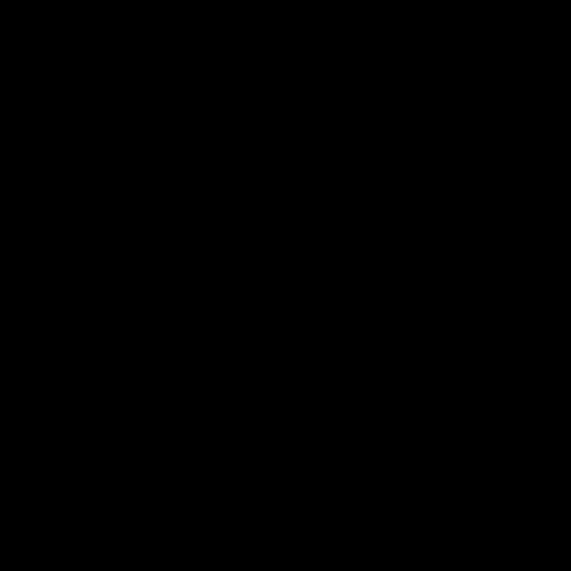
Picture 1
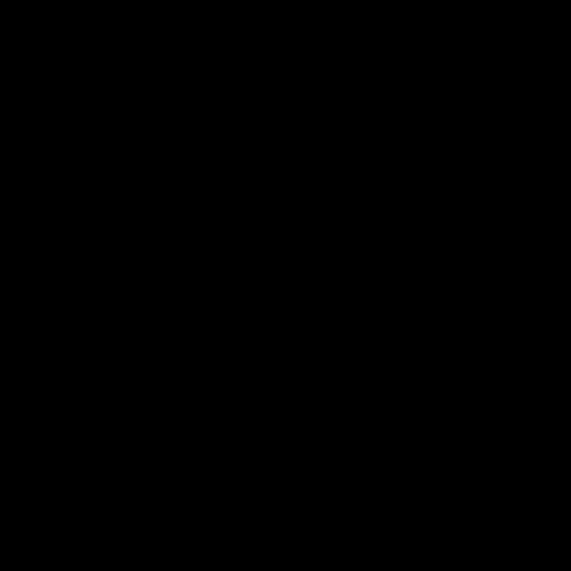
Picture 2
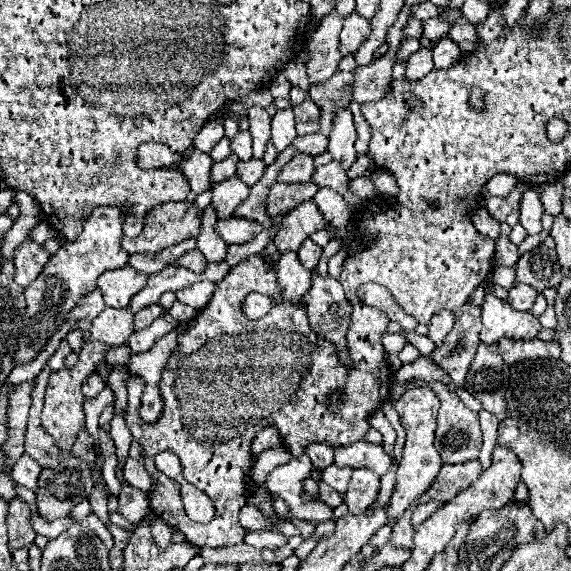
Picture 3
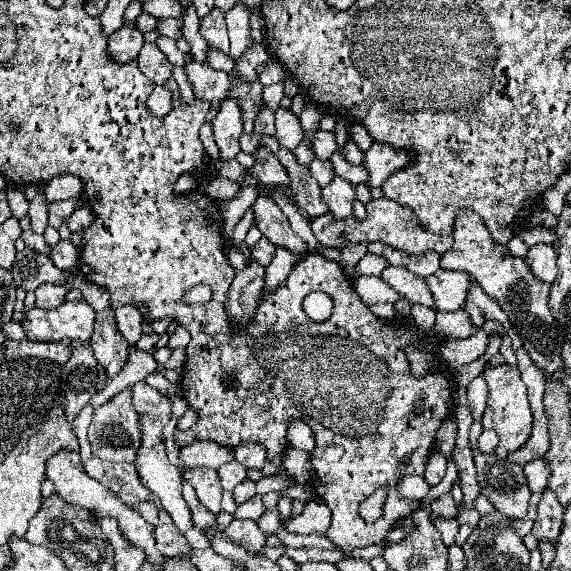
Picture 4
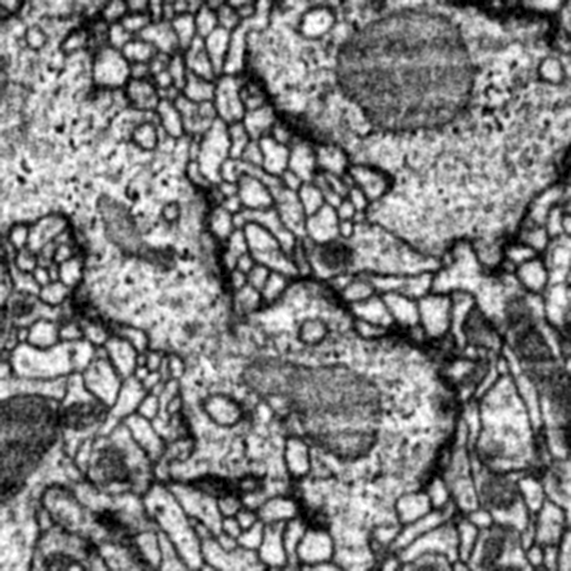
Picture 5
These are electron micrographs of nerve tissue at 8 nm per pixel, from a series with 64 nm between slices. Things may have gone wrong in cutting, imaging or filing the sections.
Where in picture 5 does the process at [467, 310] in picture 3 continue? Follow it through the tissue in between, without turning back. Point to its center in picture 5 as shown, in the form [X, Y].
[101, 377]

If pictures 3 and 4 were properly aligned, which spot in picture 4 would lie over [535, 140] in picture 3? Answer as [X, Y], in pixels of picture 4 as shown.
[35, 140]

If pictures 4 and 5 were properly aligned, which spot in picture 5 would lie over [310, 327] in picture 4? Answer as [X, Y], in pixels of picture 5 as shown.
[304, 353]

